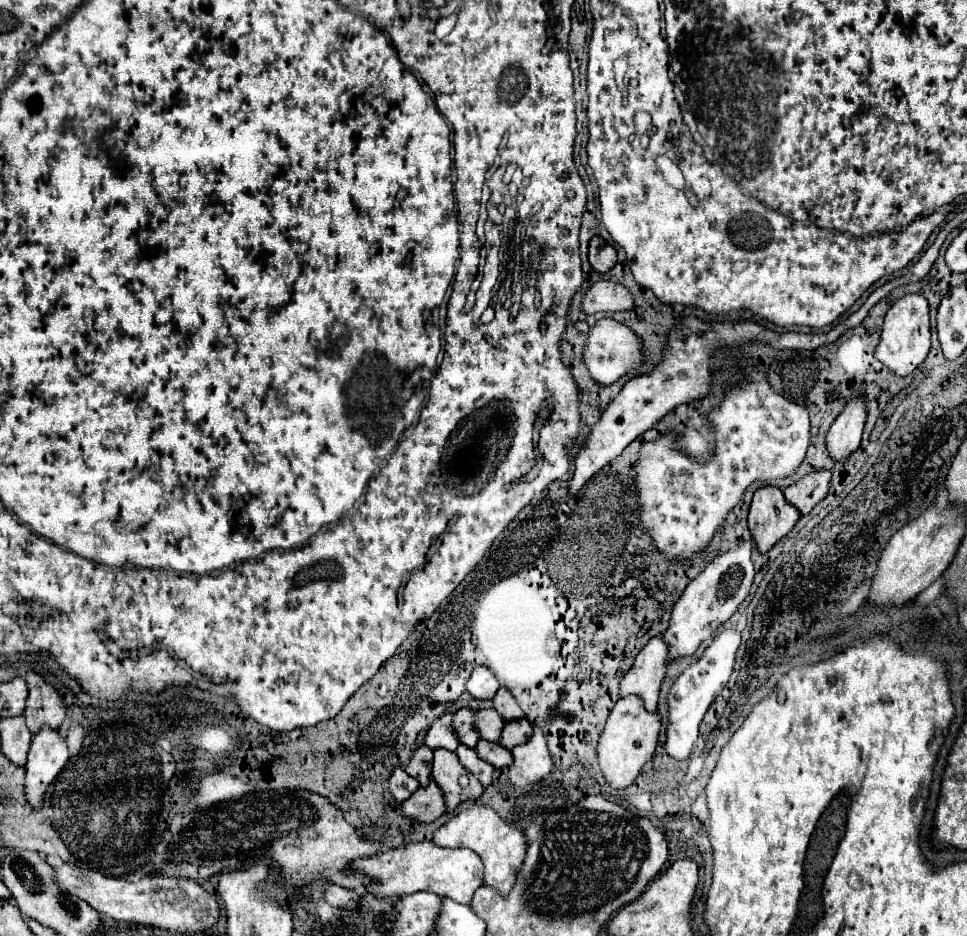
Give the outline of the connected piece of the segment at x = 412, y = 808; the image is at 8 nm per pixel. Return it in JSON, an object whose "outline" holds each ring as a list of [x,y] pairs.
{"outline":[[[431,779],[427,787],[419,787],[413,793],[413,797],[409,797],[409,801],[401,803],[401,811],[403,811],[403,815],[407,815],[415,821],[431,823],[431,821],[435,821],[437,817],[441,817],[445,813],[443,791]]]}

